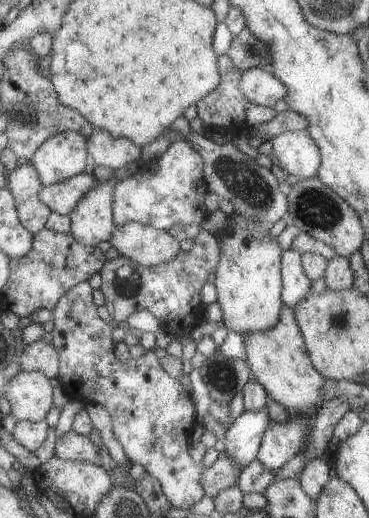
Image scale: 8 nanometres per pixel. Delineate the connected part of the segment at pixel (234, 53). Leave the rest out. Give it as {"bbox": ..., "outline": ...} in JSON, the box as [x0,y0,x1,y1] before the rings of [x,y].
{"bbox":[227,26,272,72],"outline":[[[248,26],[240,31],[240,35],[234,36],[227,54],[241,72],[254,67],[265,70],[272,68],[272,53],[268,45],[252,35]]]}

